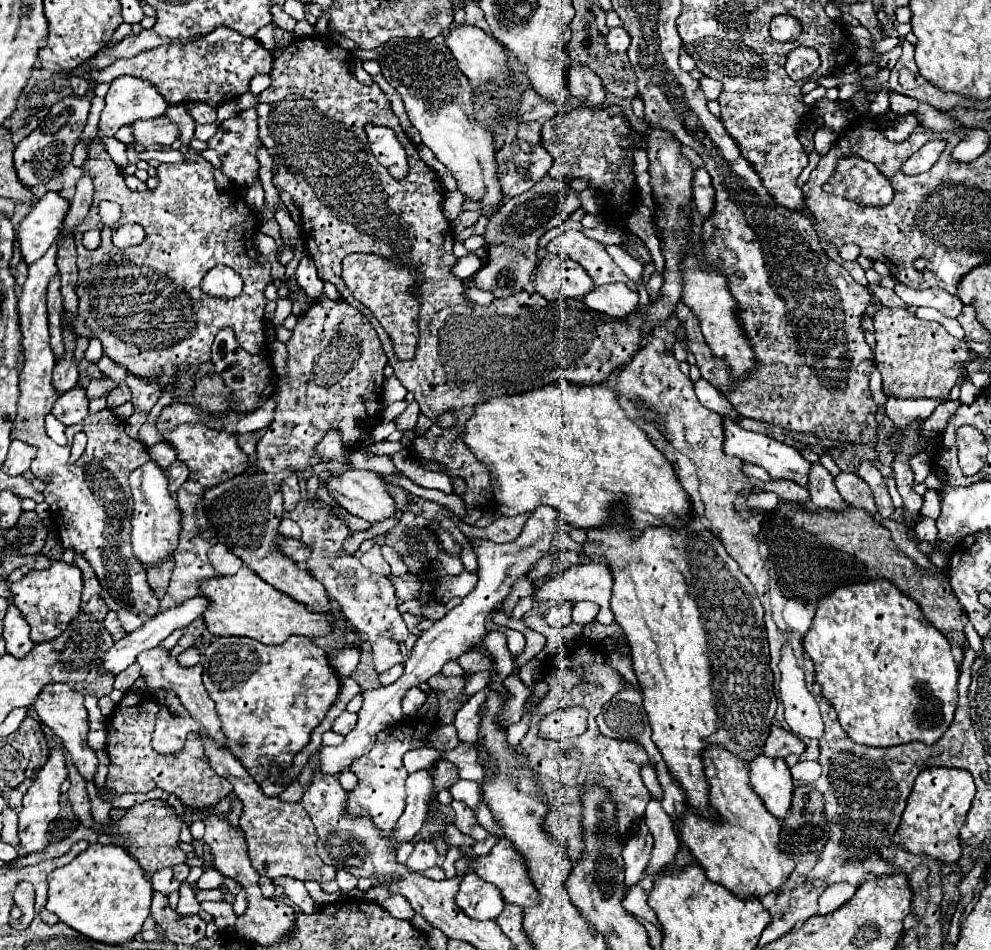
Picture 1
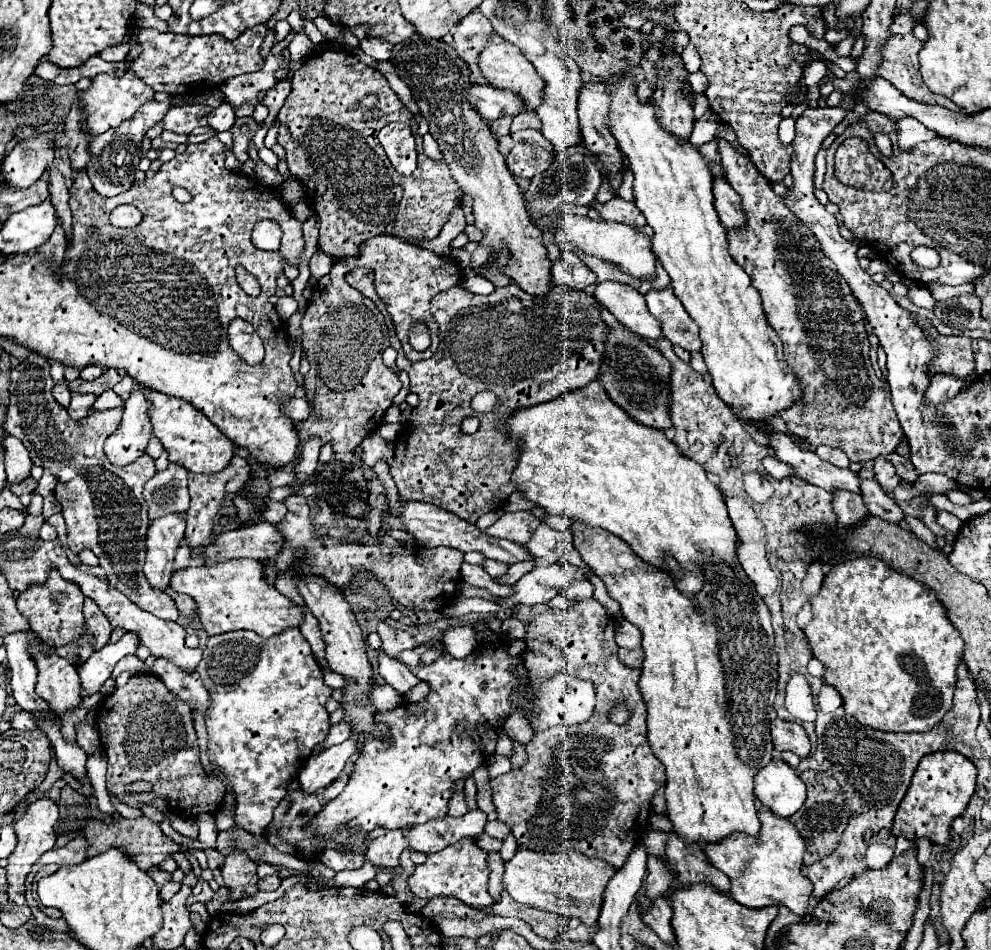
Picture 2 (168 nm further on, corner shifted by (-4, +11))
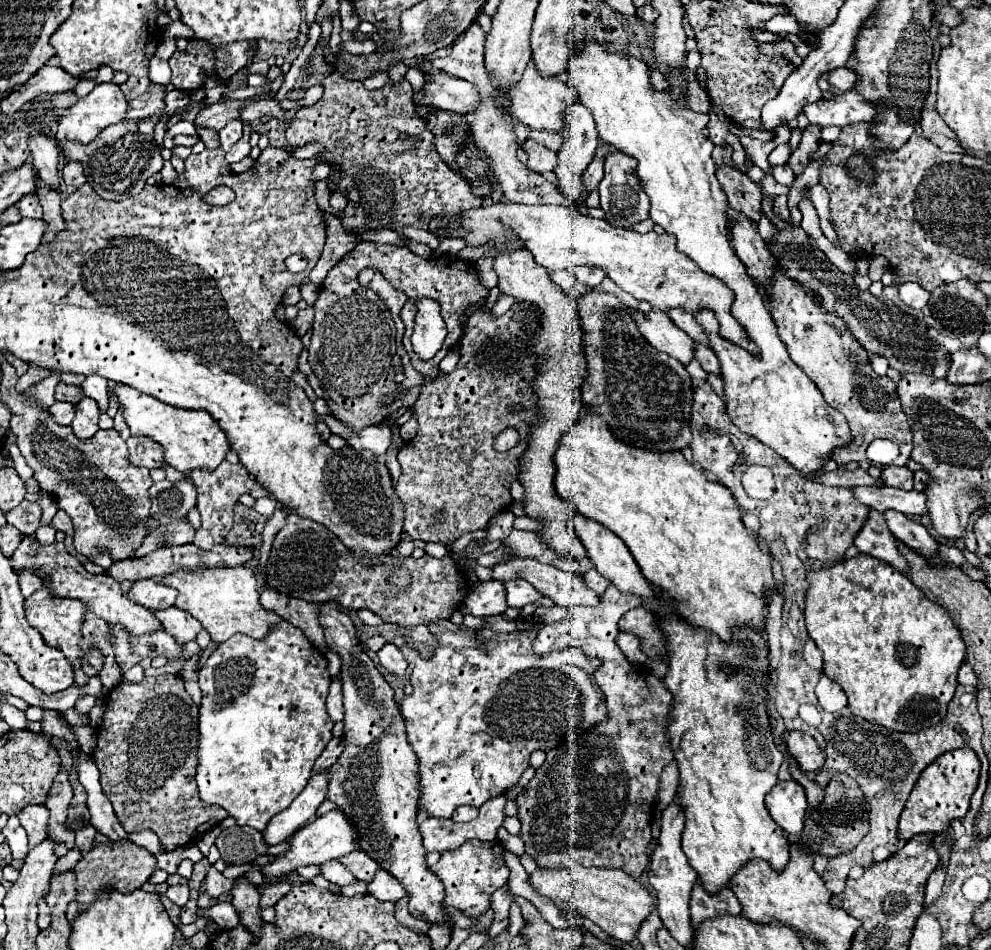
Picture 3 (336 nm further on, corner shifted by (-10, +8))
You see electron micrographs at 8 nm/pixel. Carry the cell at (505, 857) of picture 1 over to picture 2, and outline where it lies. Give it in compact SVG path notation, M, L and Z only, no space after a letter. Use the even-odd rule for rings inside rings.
M520 846L516 850L516 856L510 862L506 862L504 886L506 892L520 904L558 914L562 918L576 916L582 920L582 924L596 926L606 884L614 874L614 866L598 858L586 858L578 852L542 854Z

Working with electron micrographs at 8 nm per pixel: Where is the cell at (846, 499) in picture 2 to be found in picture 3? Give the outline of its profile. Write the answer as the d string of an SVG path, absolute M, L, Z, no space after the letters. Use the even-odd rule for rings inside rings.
M870 509L868 519L864 521L864 527L858 531L854 545L860 549L860 553L872 555L892 567L896 567L898 571L908 571L908 561L904 557L898 555L896 549L896 537L892 537L882 513L878 513L876 509Z

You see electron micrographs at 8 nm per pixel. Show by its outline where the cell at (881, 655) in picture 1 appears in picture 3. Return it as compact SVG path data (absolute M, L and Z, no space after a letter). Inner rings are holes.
M864 553L838 561L832 567L810 571L808 581L806 629L824 653L824 673L848 695L850 711L880 727L902 733L938 725L946 717L948 703L958 685L958 669L966 659L966 645L950 613L930 601L904 573Z

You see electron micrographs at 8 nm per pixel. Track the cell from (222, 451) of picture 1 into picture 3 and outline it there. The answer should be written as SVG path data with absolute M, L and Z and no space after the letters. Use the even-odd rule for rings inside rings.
M116 385L114 393L120 399L120 407L124 409L124 417L132 435L148 435L156 443L160 443L164 447L168 465L172 465L174 469L186 475L202 467L206 467L208 471L214 471L224 461L226 453L230 451L226 433L218 427L218 423L206 411L178 409L126 385Z

